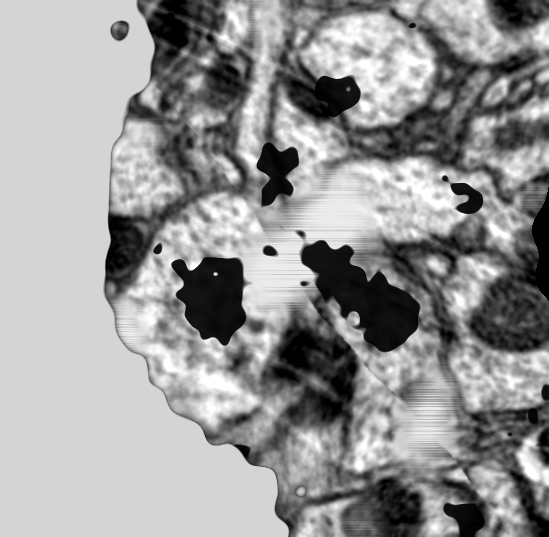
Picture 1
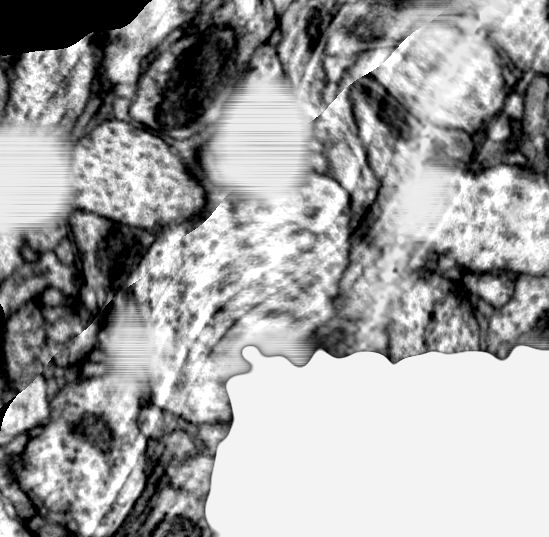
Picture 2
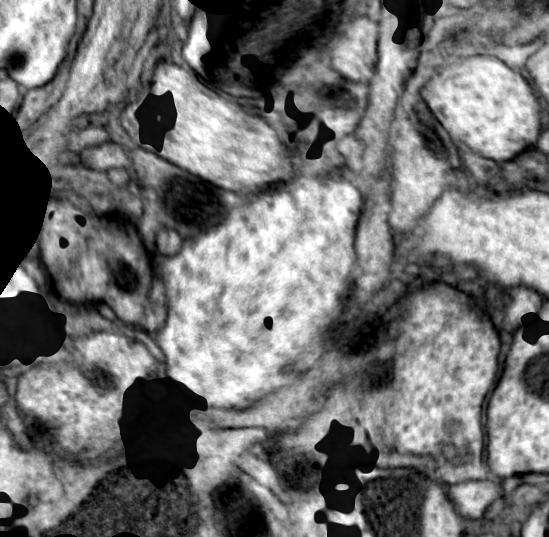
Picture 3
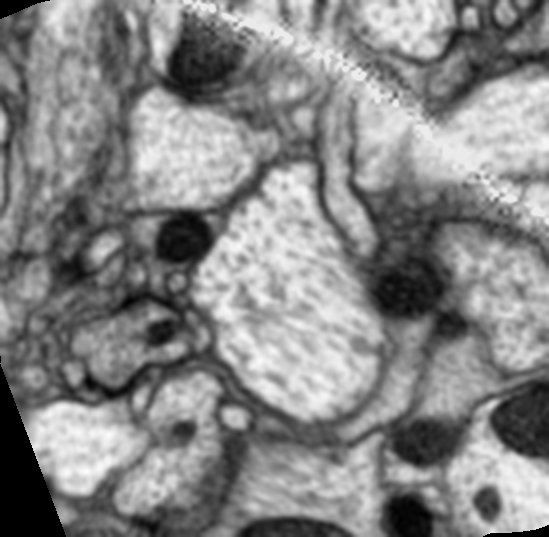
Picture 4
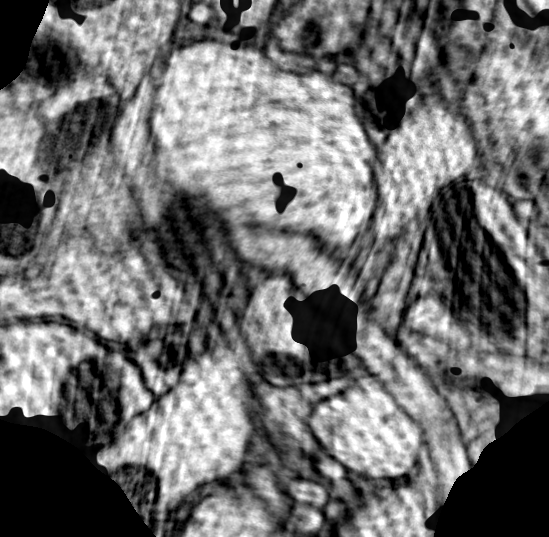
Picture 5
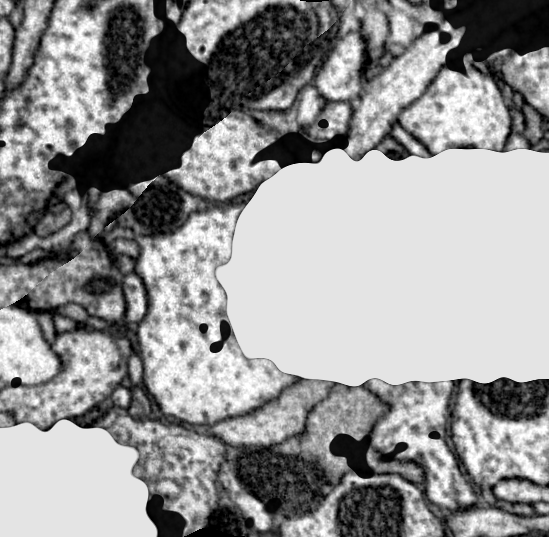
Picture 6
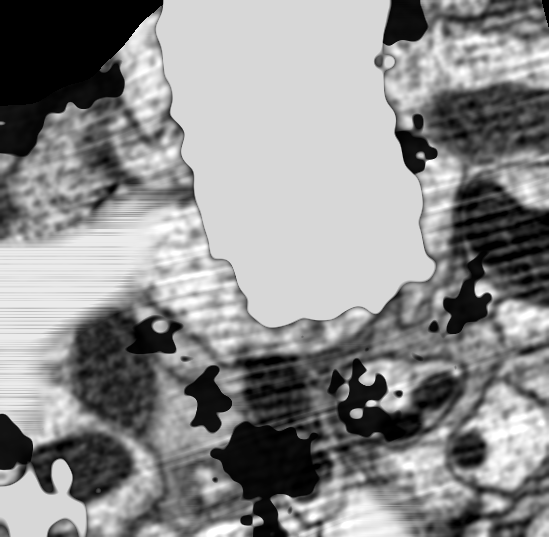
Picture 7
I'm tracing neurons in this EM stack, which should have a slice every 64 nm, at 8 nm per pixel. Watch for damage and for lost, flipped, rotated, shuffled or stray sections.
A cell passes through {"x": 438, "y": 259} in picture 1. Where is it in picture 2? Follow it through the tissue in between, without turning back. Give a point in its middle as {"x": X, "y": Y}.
{"x": 499, "y": 291}

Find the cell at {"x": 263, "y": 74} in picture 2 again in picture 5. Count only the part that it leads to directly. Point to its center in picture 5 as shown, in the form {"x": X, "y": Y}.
{"x": 427, "y": 317}

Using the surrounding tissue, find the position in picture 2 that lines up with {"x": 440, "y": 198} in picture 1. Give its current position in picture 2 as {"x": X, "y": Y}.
{"x": 524, "y": 219}

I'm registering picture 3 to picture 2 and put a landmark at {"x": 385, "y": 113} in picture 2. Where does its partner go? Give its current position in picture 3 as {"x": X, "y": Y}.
{"x": 423, "y": 129}

